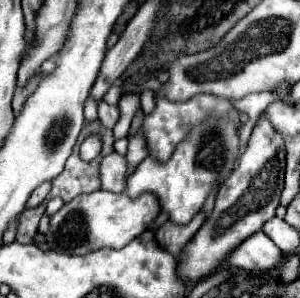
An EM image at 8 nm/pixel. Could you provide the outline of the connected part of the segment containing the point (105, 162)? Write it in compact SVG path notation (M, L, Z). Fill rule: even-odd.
M113 152L111 156L105 156L99 164L101 190L123 192L123 188L125 188L125 170L127 170L125 156L121 156L117 152Z

